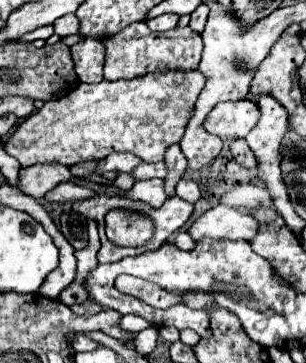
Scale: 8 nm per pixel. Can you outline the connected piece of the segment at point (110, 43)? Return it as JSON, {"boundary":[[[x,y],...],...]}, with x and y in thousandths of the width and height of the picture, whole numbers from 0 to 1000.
{"boundary":[[[428,63],[382,96],[356,102],[343,113],[343,218],[376,223],[376,218],[415,218],[441,212],[480,196],[520,196],[539,185],[605,185],[605,190],[637,190],[650,185],[657,168],[657,140],[663,140],[663,113],[657,96],[637,91],[614,72],[575,72],[572,80],[539,88],[503,88],[467,63]]]}

